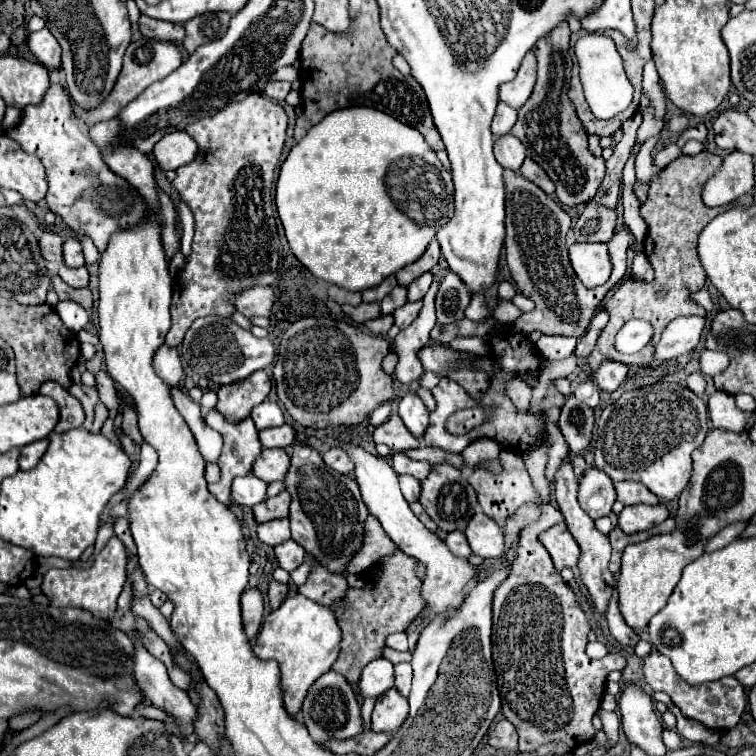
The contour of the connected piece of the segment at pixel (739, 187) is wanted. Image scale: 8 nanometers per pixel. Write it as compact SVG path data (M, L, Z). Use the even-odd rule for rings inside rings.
M731 151L723 157L723 163L711 179L707 179L707 187L703 187L703 203L707 207L725 205L753 187L753 157L743 151Z

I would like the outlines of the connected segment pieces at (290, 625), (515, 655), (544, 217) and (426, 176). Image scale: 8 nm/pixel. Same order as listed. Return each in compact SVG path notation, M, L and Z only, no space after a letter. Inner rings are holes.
M299 593L287 597L287 601L279 609L271 611L263 621L261 631L255 637L253 653L263 661L275 659L279 663L281 691L285 691L283 703L291 717L297 717L297 713L301 711L303 699L311 683L315 683L315 679L327 673L335 663L339 653L339 639L341 639L341 629L335 621L333 611Z
M539 503L539 509L539 519L519 531L511 571L493 595L493 665L501 691L503 715L515 725L519 733L519 751L529 753L543 743L563 741L563 753L569 753L579 745L595 739L597 729L593 727L591 717L599 709L607 675L617 669L623 671L627 663L620 653L607 654L601 661L587 657L585 647L589 643L587 635L591 633L591 623L577 603L573 589L561 579L559 571L553 567L549 553L537 539L541 531L563 521L563 515L551 503Z
M505 171L505 209L507 209L507 237L505 237L505 253L507 267L511 271L513 283L519 293L535 301L535 309L531 313L523 313L515 323L515 333L527 337L531 331L541 331L543 335L567 335L567 337L583 337L601 299L613 289L625 275L627 269L627 249L633 239L627 227L623 225L615 237L607 243L612 264L611 277L605 285L587 289L573 273L569 263L565 235L571 229L571 217L563 211L559 203L555 203L549 195L545 195L535 183L525 179L517 171Z
M345 107L345 109L333 111L331 115L325 115L325 119L321 123L317 123L315 127L311 127L311 131L307 131L307 135L289 151L289 155L283 161L281 171L279 171L275 203L277 203L277 213L283 223L285 237L289 241L293 255L317 279L325 279L337 287L347 289L347 291L365 291L365 289L379 285L383 279L387 279L389 275L393 275L401 267L417 261L423 255L429 241L443 227L443 223L447 223L453 215L453 181L451 181L449 171L437 159L435 151L431 151L431 147L427 147L423 135L419 135L419 131L399 123L397 119L393 119L381 111L369 109L369 107Z

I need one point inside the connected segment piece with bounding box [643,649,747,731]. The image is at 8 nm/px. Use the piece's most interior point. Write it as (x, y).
(719, 705)

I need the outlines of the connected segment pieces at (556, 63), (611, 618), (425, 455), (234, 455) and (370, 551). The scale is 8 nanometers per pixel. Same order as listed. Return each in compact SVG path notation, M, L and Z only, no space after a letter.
M561 23L555 31L535 43L533 53L539 63L537 83L527 103L519 109L519 119L513 125L511 133L519 137L521 143L527 147L527 157L535 159L553 179L557 187L557 201L561 205L575 207L595 197L605 177L605 161L593 157L593 153L587 149L587 133L567 97L573 67L569 57L569 35L569 25Z
M613 589L613 595L611 595L611 603L607 605L607 623L609 623L609 629L611 629L611 635L621 643L621 645L629 645L629 647L635 647L639 643L639 635L635 631L631 631L631 627L627 627L627 623L623 623L621 615L619 615L619 605L617 605L617 591Z
M421 445L417 449L411 449L411 451L405 451L411 459L419 459L419 461L427 461L431 465L435 463L455 463L457 469L465 467L465 461L461 457L461 453L449 453L449 451L443 451L439 447L429 447L429 445Z
M211 409L207 415L205 415L205 423L219 431L221 437L223 437L223 451L221 451L221 457L219 457L219 467L221 467L221 479L213 485L209 485L209 491L225 505L231 505L231 481L239 475L247 475L251 473L251 465L255 461L255 457L261 453L263 445L257 437L257 429L255 429L255 423L251 417L243 419L243 421L235 421L235 423L229 423L217 409Z
M373 515L367 517L365 527L367 531L363 533L363 547L359 547L359 551L355 551L355 555L351 557L351 563L347 563L347 575L359 575L367 571L371 565L375 565L377 559L391 555L397 549L389 535L385 535L385 531L379 527L377 519L373 519Z

